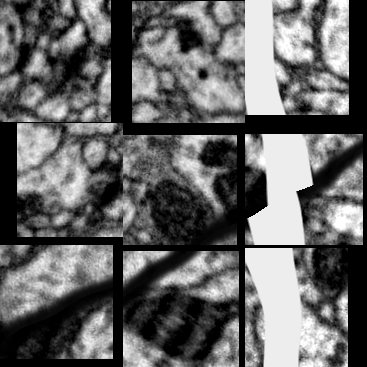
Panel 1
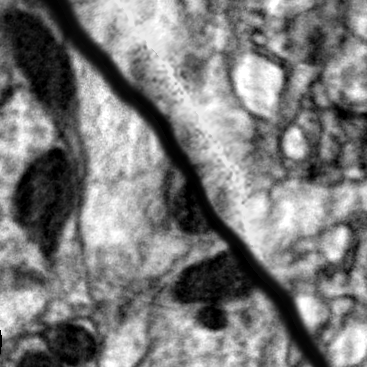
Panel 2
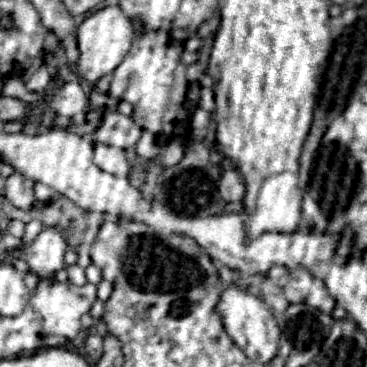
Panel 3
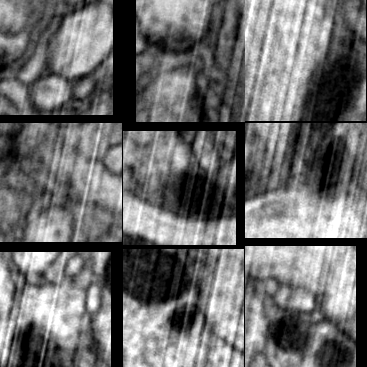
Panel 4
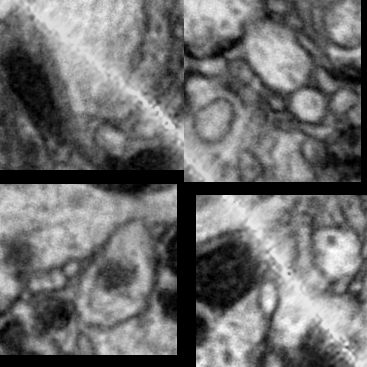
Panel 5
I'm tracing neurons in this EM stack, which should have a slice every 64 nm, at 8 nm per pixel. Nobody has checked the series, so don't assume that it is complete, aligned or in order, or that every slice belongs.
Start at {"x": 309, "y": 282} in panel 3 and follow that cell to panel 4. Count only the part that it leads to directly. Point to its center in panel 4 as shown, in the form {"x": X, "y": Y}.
{"x": 290, "y": 298}

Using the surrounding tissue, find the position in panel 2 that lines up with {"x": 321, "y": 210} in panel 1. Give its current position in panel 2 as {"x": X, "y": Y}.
{"x": 130, "y": 330}

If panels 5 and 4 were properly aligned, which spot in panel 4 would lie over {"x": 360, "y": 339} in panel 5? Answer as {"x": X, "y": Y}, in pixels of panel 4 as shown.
{"x": 11, "y": 327}

